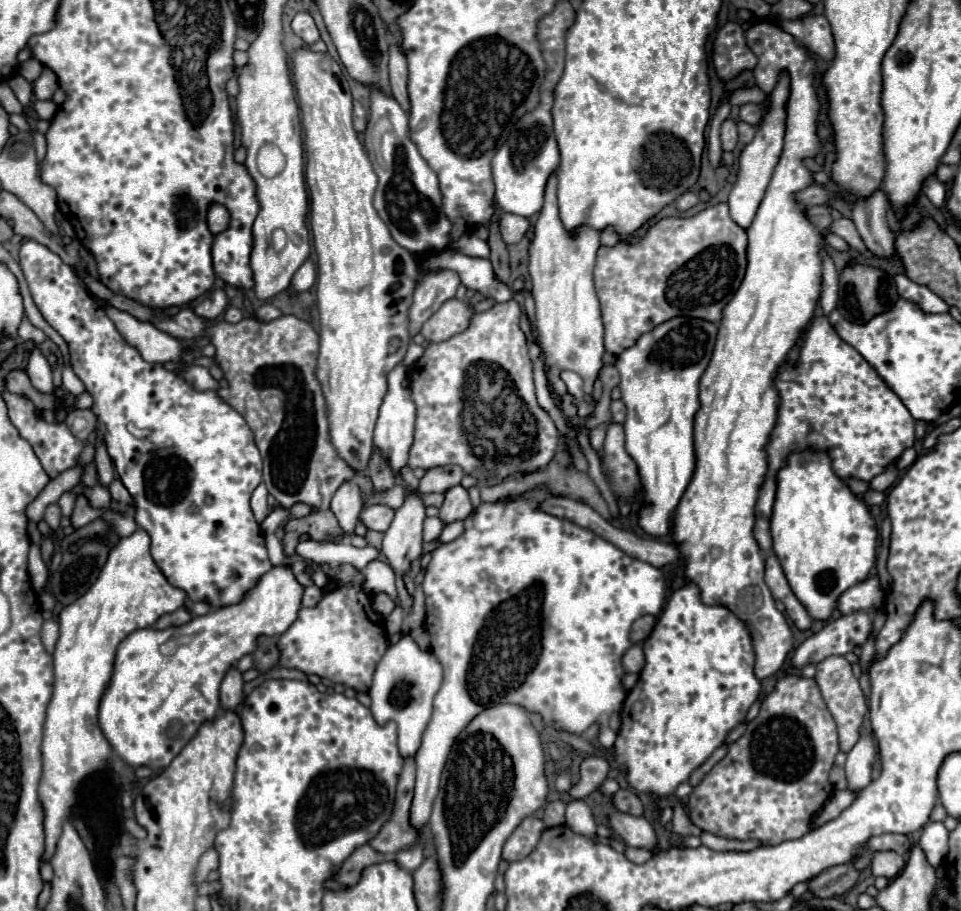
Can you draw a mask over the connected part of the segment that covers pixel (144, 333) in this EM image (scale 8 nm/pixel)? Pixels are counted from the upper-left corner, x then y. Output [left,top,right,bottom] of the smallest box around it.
[104,306,182,362]

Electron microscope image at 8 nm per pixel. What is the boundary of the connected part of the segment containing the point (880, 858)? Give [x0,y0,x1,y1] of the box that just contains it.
[870,852,906,880]

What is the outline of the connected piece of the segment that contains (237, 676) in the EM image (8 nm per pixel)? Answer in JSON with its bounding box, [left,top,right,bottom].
[220,668,244,710]

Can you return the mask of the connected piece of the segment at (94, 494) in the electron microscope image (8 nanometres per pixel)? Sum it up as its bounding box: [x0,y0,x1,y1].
[84,484,110,508]

